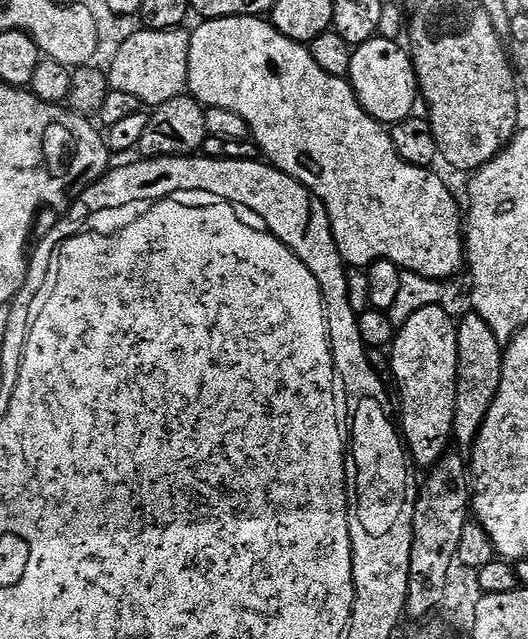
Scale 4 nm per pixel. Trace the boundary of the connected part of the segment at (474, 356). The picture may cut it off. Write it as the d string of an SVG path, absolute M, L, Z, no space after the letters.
M468 312L457 322L457 348L459 367L453 438L464 448L470 448L475 445L475 438L481 432L481 424L485 424L485 416L489 416L489 408L497 396L497 388L501 384L504 347L500 338L493 336L493 328L489 328L489 324L485 324L479 314Z

